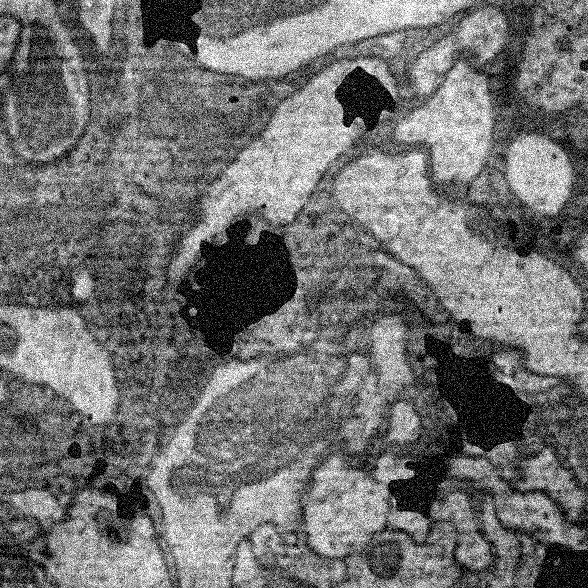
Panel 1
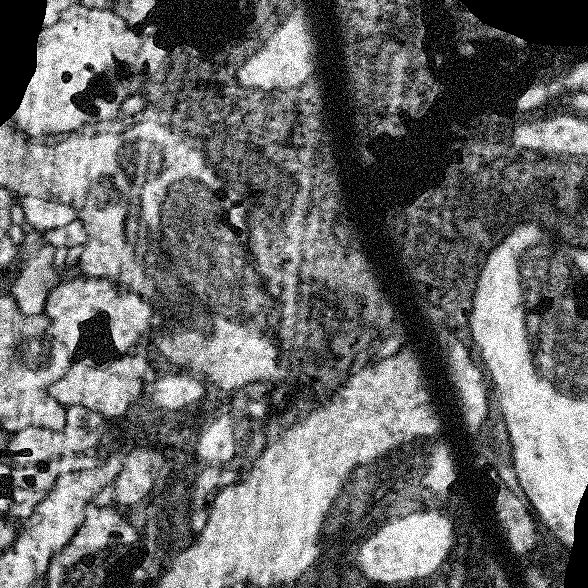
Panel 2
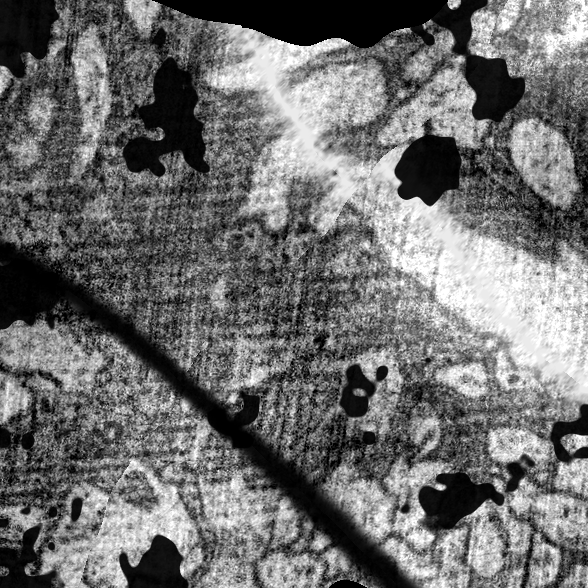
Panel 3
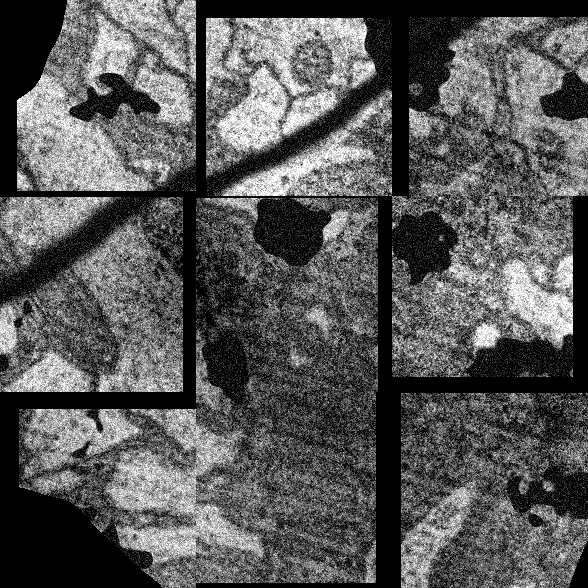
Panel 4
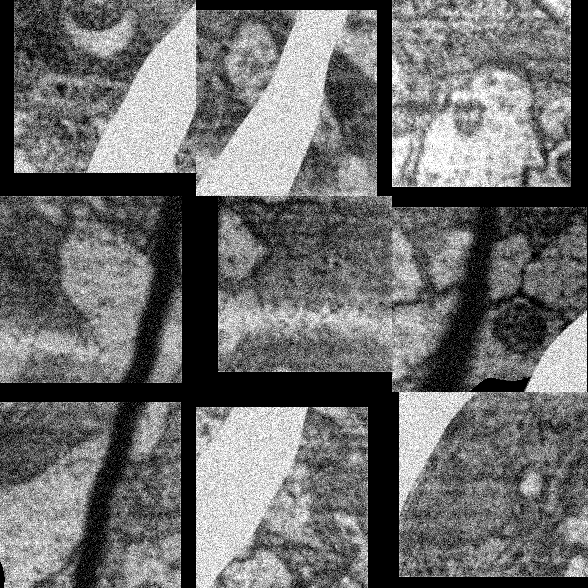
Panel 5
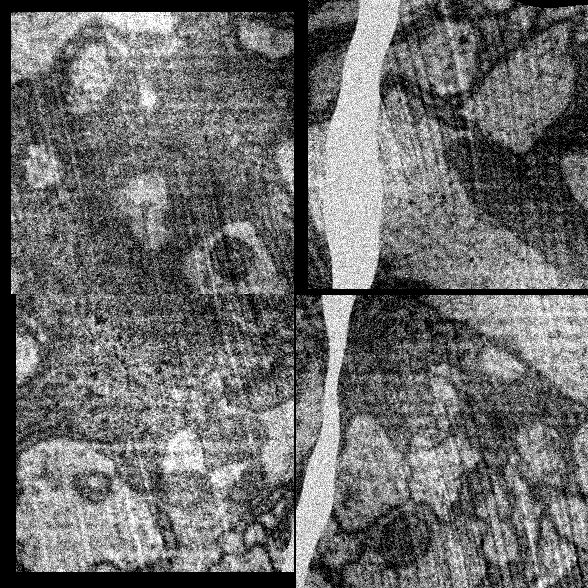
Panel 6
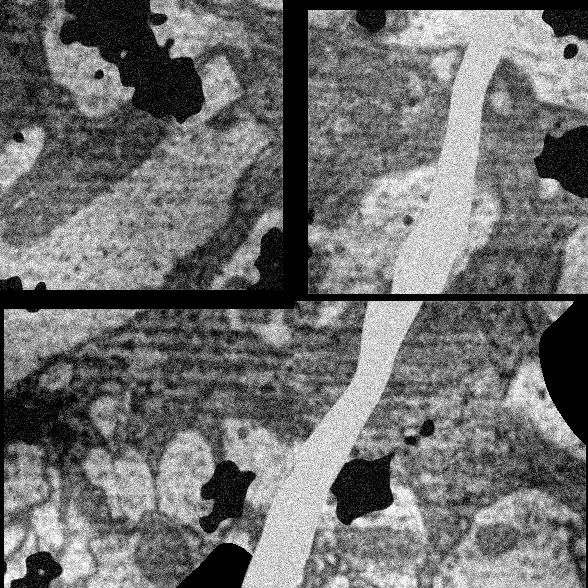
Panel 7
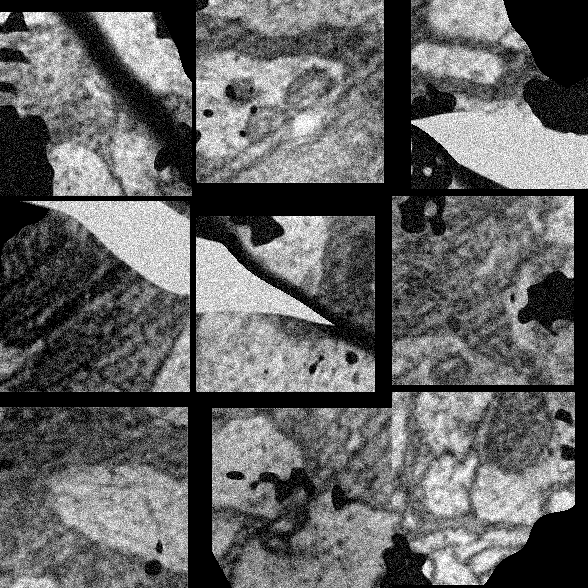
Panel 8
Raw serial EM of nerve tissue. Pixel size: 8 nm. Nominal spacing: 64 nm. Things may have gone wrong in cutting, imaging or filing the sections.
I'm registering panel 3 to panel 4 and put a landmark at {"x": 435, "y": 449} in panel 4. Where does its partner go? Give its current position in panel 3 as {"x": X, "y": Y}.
{"x": 95, "y": 227}

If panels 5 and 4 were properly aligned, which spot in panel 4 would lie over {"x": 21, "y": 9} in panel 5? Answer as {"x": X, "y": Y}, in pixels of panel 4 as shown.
{"x": 248, "y": 319}

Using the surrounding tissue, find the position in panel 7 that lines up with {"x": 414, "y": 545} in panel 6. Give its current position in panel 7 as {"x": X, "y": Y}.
{"x": 157, "y": 564}

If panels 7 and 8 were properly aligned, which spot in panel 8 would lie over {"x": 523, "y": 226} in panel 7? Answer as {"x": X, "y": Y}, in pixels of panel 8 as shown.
{"x": 68, "y": 544}

